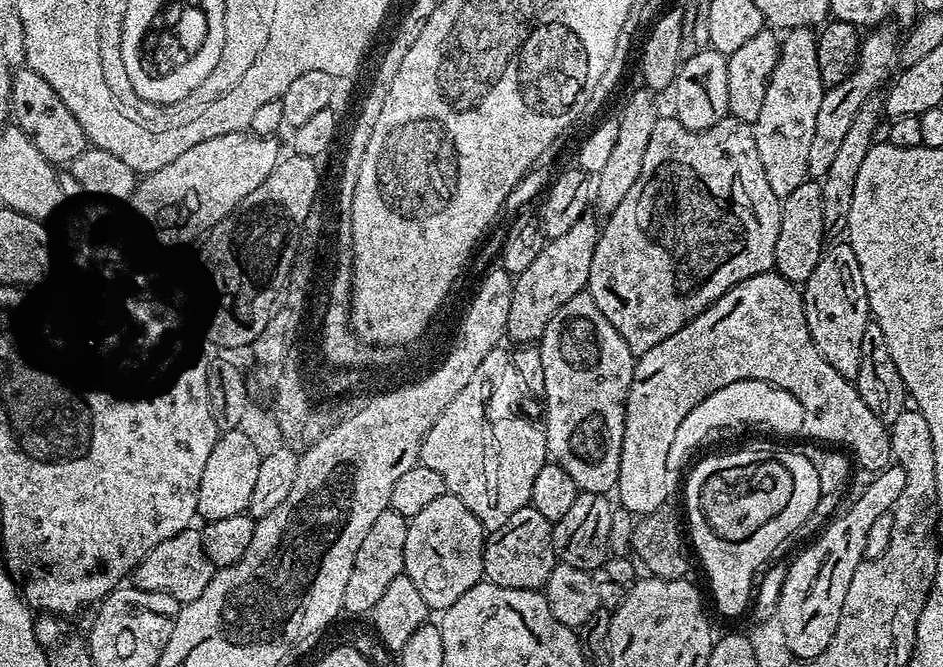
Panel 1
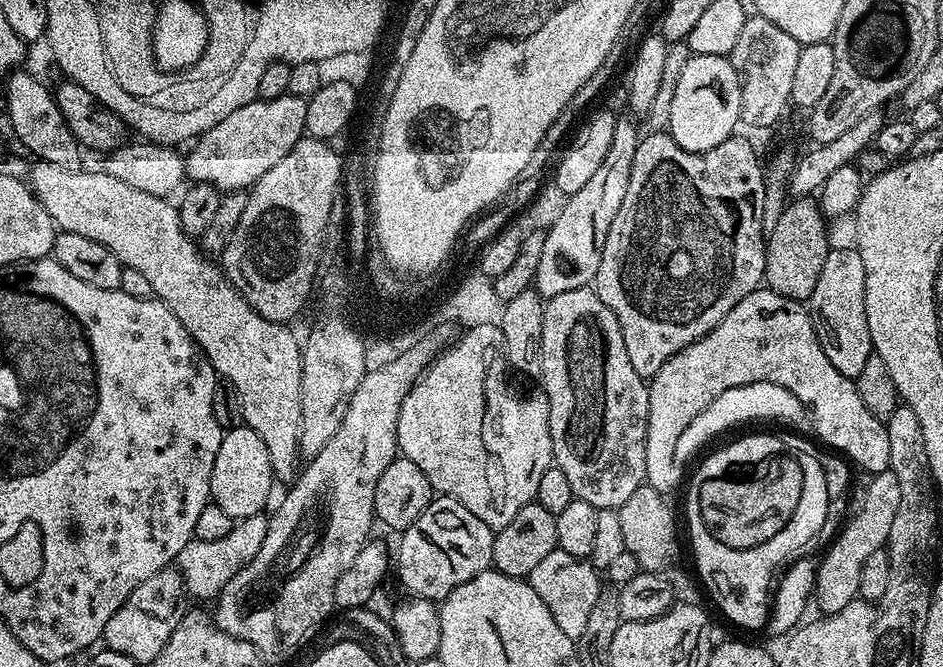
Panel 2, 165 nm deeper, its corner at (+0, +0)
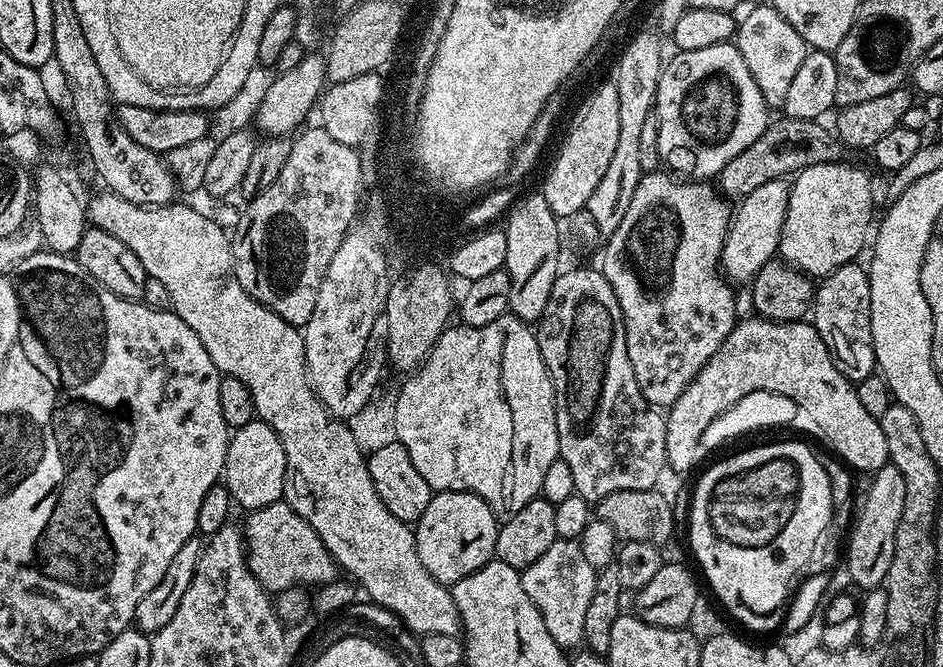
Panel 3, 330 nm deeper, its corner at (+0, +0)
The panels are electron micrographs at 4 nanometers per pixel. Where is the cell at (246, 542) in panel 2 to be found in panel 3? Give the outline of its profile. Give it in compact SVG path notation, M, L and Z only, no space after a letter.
M279 500L270 506L262 506L261 508L249 511L247 516L248 521L242 524L242 531L244 533L246 555L248 557L248 568L254 574L254 578L258 578L258 582L269 594L279 594L288 591L289 588L308 586L304 584L319 586L337 579L338 569L336 567L336 560L318 538L314 526L310 526L310 522L302 519L289 504Z

